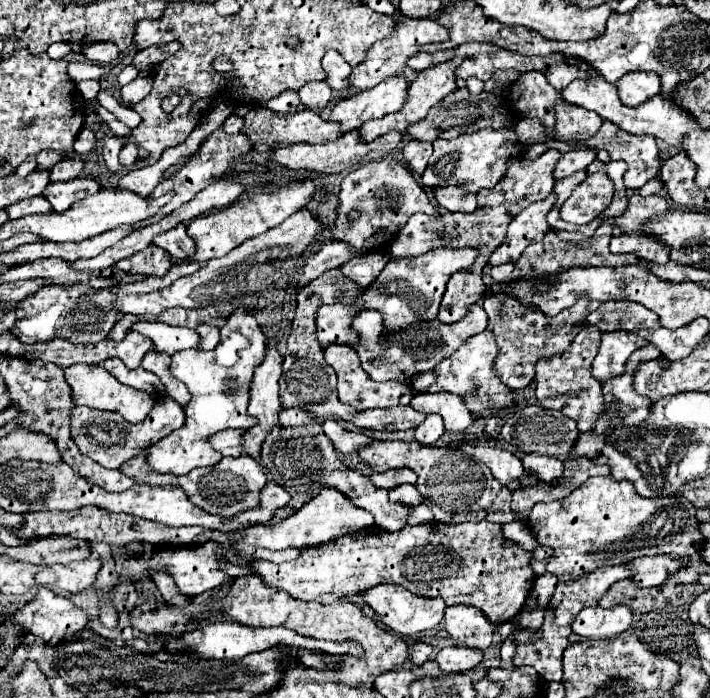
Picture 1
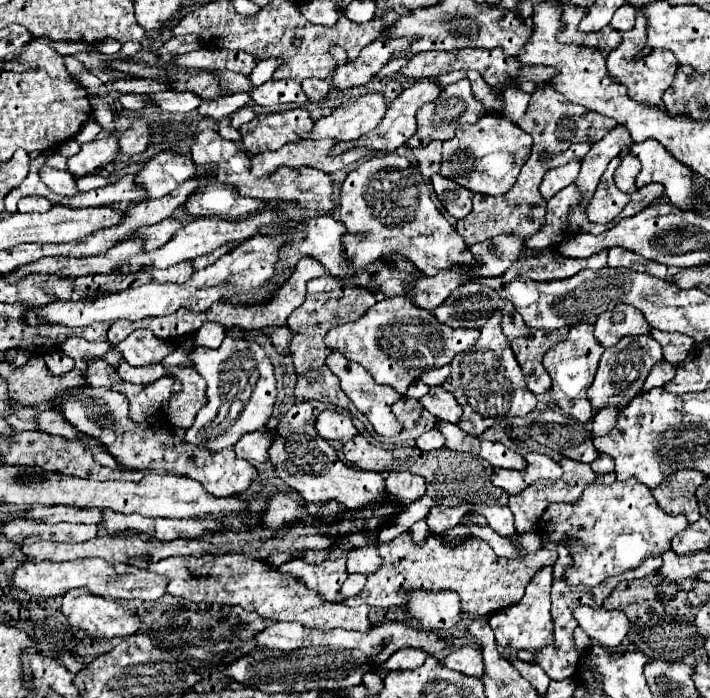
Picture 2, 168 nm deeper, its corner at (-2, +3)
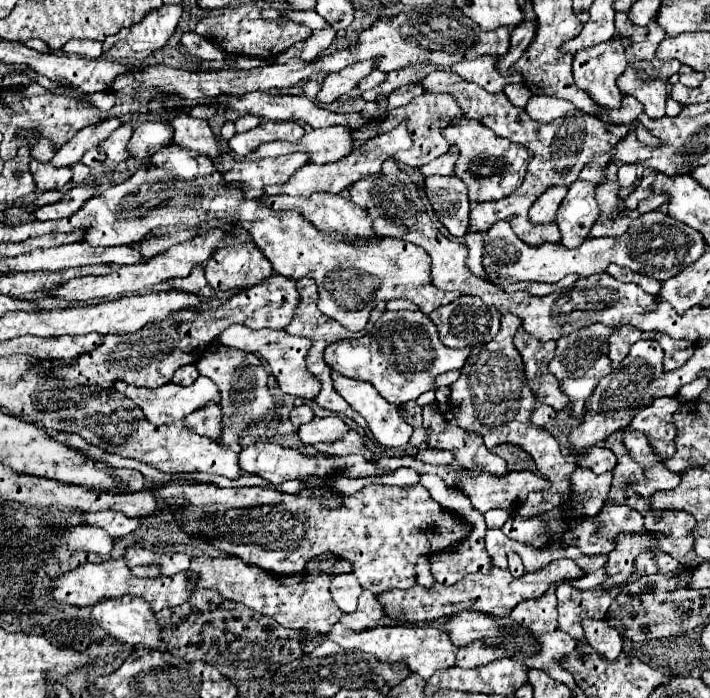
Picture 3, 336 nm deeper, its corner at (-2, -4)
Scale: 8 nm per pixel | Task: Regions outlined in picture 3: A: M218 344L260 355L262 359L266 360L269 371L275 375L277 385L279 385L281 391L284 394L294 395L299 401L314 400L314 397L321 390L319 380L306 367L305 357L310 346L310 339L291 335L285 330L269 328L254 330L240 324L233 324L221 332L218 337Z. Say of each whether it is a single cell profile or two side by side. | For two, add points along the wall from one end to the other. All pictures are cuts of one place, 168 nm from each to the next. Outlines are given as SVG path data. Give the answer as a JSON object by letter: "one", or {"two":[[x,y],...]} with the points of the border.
{"A":"one"}

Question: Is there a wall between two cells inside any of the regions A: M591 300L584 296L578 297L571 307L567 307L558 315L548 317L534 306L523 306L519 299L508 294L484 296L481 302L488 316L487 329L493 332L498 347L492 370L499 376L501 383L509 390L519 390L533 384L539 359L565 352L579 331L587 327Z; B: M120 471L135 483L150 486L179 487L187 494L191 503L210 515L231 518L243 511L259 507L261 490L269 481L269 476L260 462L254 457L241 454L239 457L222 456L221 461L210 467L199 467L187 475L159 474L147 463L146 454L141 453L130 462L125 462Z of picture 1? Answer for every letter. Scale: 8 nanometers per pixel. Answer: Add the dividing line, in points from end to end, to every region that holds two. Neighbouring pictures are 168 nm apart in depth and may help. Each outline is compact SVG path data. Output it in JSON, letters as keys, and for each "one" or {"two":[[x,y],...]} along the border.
{"A":"one","B":"one"}

